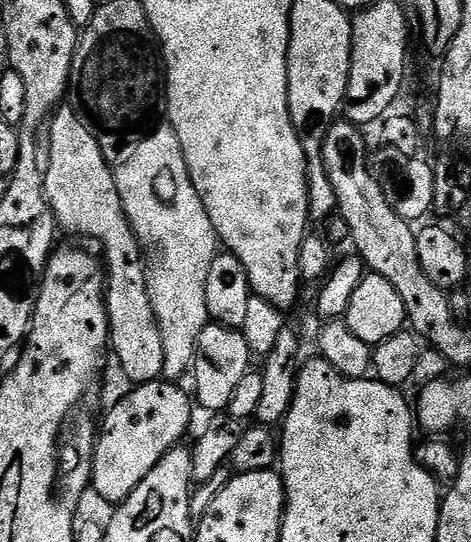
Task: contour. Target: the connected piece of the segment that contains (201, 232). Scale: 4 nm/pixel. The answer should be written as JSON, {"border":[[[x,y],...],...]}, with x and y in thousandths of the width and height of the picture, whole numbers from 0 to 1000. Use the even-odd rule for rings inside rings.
{"border":[[[329,234],[312,258],[299,258],[295,266],[287,266],[270,288],[276,290],[259,304],[242,310],[242,334],[268,389],[268,400],[276,404],[276,415],[285,419],[285,430],[316,463],[318,458],[327,463],[327,482],[323,478],[316,482],[310,518],[323,572],[340,601],[340,624],[348,624],[344,694],[355,703],[369,705],[380,699],[376,694],[386,694],[393,686],[397,692],[406,685],[425,609],[433,609],[433,601],[448,596],[433,550],[433,528],[442,520],[442,498],[456,472],[465,470],[467,445],[450,417],[450,402],[442,402],[442,387],[433,387],[433,373],[425,373],[425,358],[416,358],[416,343],[408,343],[399,306],[382,277],[382,255],[374,255],[367,236]]]}

